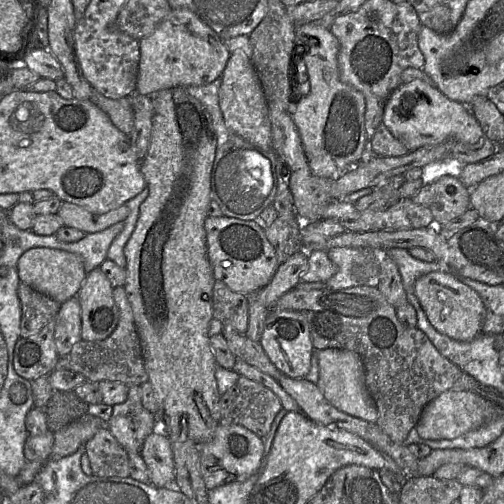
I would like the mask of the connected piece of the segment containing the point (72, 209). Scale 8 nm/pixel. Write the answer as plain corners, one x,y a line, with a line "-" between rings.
62,201
57,214
64,226
77,228
84,233
94,233
124,221
129,212
128,206
122,204
107,213
95,214
77,204

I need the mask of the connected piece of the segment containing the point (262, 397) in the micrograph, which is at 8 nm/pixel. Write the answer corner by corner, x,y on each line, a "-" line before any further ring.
240,375
236,383
220,398
221,425
240,425
261,438
265,438
276,415
282,409
280,399
270,389
262,384

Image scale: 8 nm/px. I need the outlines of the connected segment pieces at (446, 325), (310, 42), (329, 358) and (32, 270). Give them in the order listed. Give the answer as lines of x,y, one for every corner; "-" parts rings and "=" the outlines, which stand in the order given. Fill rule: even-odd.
435,271
417,278
416,295
429,322
437,331
457,341
471,341
482,333
486,307
478,292
452,272
=
308,22
296,26
293,49
294,73
301,72
301,92
295,104
291,101
293,121
300,134
310,169
318,176
335,179
361,161
368,137
365,128
366,101
364,95
340,79
338,67
339,41
330,28
-
297,43
303,46
296,52
=
337,348
318,350
319,379
316,383
324,397
338,410
353,417
376,424
378,418
375,401
365,382
365,368
360,355
=
36,247
25,251
18,259
17,271
22,283
60,304
77,296
87,275
80,255
62,249
46,247

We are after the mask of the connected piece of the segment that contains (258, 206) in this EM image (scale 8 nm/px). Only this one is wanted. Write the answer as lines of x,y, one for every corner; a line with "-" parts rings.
221,77
203,86
186,87
187,92
198,99
210,113
217,135
216,155
210,177
211,198
219,204
222,216
256,220
261,212
273,203
276,196
277,155
273,148
260,149
227,128
219,106
220,85

